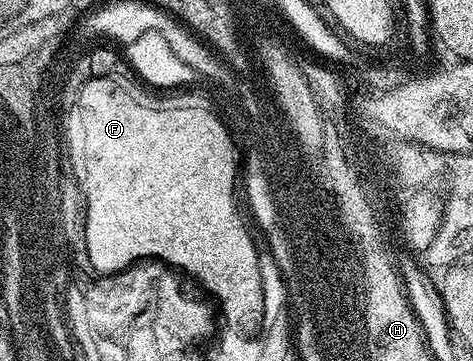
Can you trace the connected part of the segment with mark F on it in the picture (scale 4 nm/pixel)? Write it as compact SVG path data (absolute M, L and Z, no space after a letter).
M90 76L87 79L77 95L78 113L69 123L69 133L66 135L68 155L71 156L73 171L85 198L85 248L91 266L97 273L121 273L144 259L154 259L203 281L204 287L223 307L229 307L233 303L245 303L245 299L253 295L260 299L260 279L258 271L255 270L255 256L260 251L251 249L251 241L247 241L247 233L243 233L243 225L239 225L239 217L235 217L235 205L231 205L231 145L227 145L227 137L223 137L223 129L219 129L217 122L211 121L213 115L207 107L200 109L193 105L187 109L187 113L155 111L150 104L142 105L141 102L134 101L125 90L118 89L114 83L116 84L111 77Z

